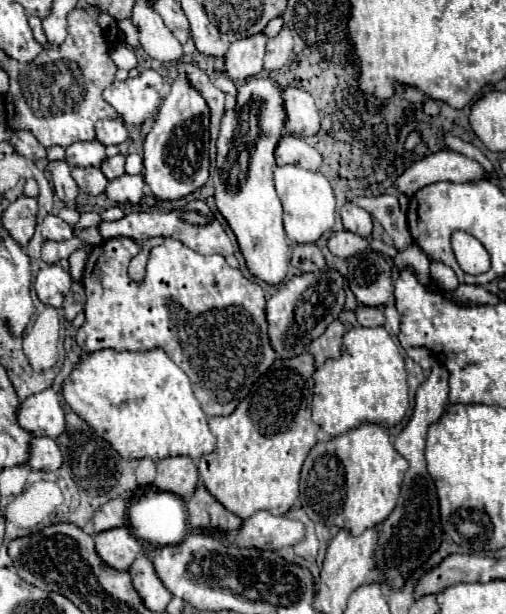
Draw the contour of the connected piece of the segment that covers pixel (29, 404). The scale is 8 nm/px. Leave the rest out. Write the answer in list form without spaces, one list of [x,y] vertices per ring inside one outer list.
[[[72,338],[64,340],[66,359],[53,382],[53,386],[49,390],[43,390],[39,394],[29,396],[19,406],[19,426],[23,426],[25,430],[31,430],[33,436],[57,438],[65,430],[65,418],[63,418],[59,393],[64,376],[69,376],[73,370],[72,363],[68,359],[72,343],[74,343]]]

